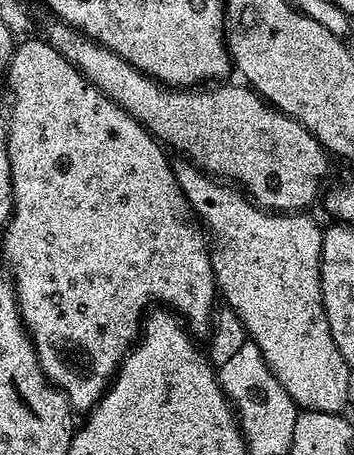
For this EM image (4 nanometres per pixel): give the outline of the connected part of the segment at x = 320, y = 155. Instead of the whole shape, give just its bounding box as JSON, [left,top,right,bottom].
[44,21,331,213]

